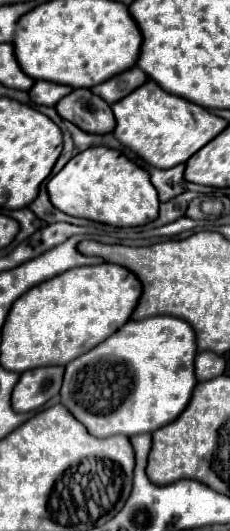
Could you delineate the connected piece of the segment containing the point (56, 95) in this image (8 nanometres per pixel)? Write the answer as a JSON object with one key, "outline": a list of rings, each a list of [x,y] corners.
{"outline":[[[36,81],[28,93],[30,93],[30,99],[34,103],[54,107],[70,91],[72,89],[66,87],[66,85],[58,85],[58,83],[50,83],[50,81]]]}

